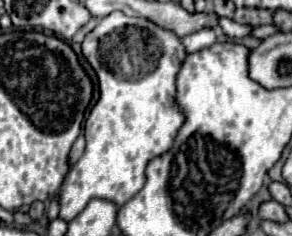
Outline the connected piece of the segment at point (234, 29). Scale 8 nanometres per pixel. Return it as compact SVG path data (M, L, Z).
M220 18L220 28L224 30L226 36L230 38L242 38L242 36L252 36L254 26L246 26L246 24L238 24L230 18Z

